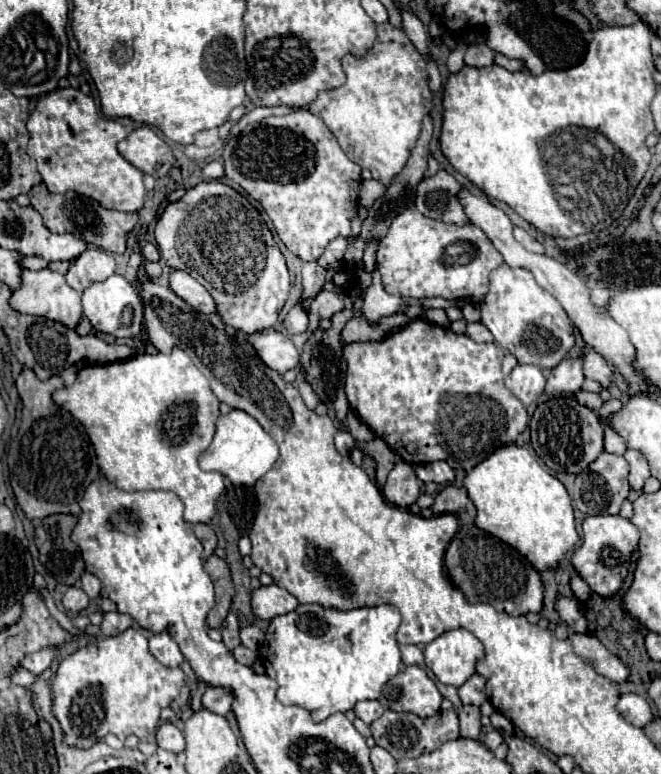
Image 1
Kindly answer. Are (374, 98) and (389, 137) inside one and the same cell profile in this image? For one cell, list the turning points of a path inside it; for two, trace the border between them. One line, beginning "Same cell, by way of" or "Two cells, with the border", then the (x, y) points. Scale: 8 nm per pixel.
Same cell, by way of (387, 116)

